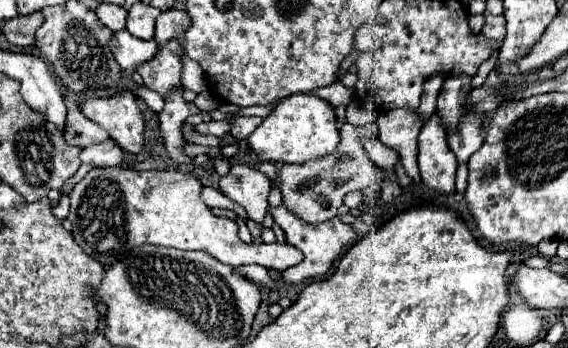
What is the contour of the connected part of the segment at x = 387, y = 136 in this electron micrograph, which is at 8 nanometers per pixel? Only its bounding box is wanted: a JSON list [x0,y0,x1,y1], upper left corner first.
[376,108,422,184]

